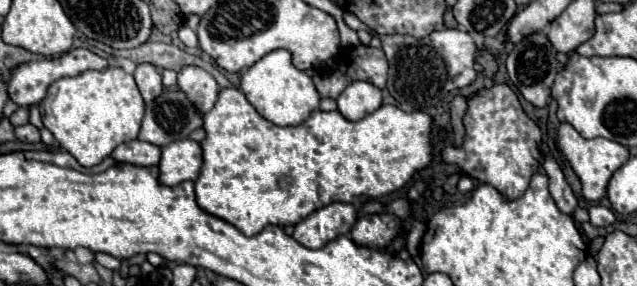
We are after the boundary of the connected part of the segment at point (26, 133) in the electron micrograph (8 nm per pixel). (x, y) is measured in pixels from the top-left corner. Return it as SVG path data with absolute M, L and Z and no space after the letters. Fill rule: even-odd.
M24 124L16 128L16 138L22 142L40 142L40 132L32 124Z

